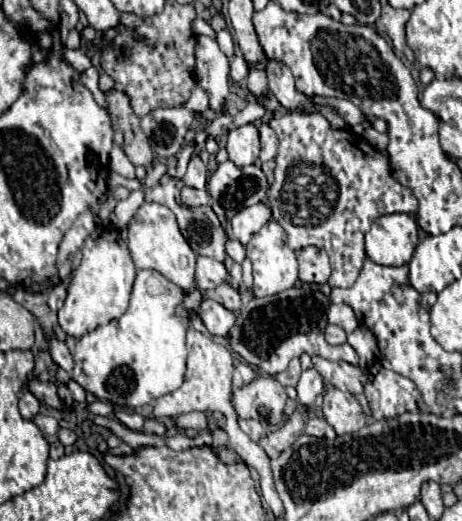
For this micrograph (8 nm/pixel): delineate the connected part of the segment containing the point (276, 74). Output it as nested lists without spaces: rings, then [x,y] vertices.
[[[270,61],[268,67],[266,67],[266,73],[268,73],[268,89],[274,93],[274,97],[286,109],[296,109],[298,107],[298,109],[306,109],[306,111],[316,111],[316,113],[326,115],[336,129],[346,127],[346,123],[340,117],[334,117],[334,113],[326,113],[326,109],[314,109],[314,105],[310,105],[310,101],[306,101],[306,95],[296,91],[292,71],[284,63]]]

